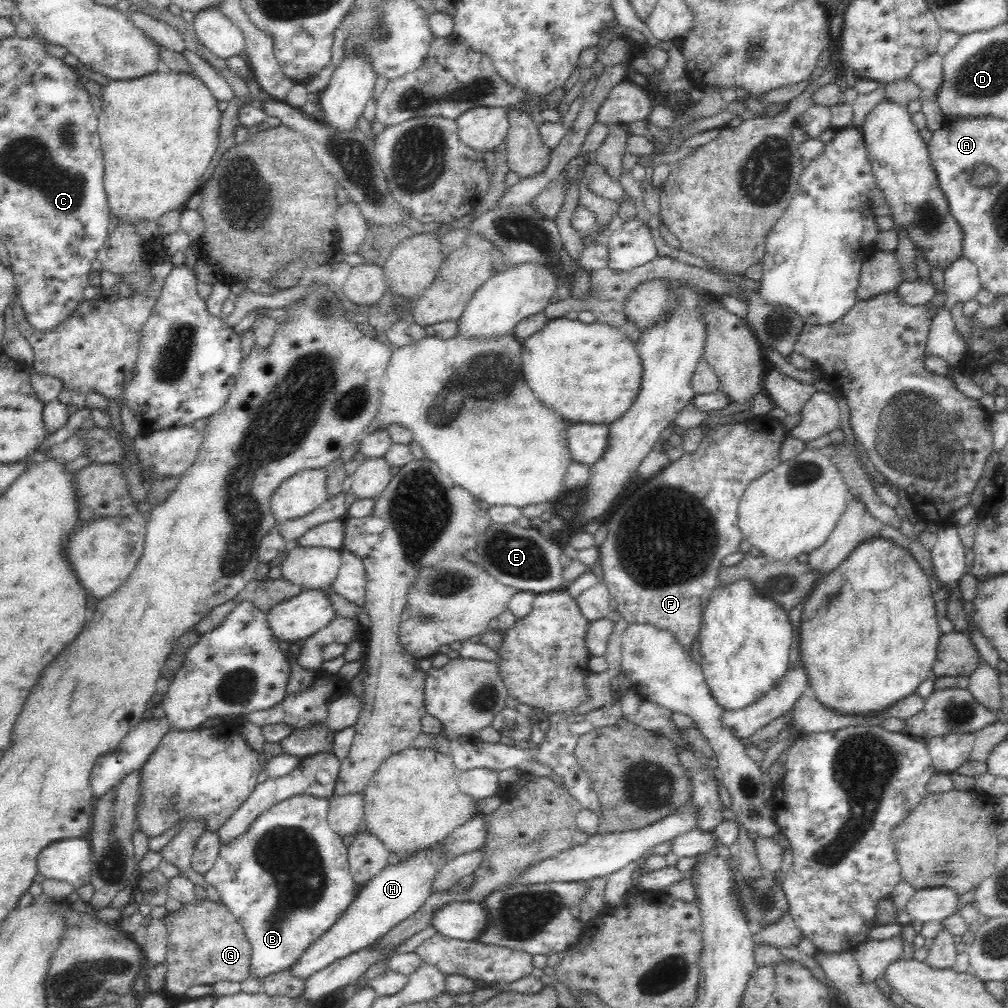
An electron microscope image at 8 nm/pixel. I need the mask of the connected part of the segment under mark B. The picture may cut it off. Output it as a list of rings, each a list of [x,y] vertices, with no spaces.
[[[306,792],[286,797],[256,818],[244,836],[238,836],[230,844],[222,846],[214,866],[202,875],[244,927],[251,944],[250,974],[256,974],[260,980],[267,974],[294,967],[304,952],[336,924],[336,920],[356,898],[348,846],[342,837],[332,831],[328,808],[328,797]]]

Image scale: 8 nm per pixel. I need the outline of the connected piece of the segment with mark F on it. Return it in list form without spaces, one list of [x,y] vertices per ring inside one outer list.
[[[760,415],[753,419],[750,417],[749,421],[739,419],[737,423],[732,423],[731,425],[716,425],[715,431],[704,436],[699,442],[696,452],[692,454],[685,453],[680,459],[670,462],[660,474],[648,481],[644,486],[640,486],[632,496],[628,496],[622,502],[622,506],[610,518],[606,540],[598,548],[598,562],[604,572],[603,582],[610,591],[611,597],[617,601],[617,610],[622,613],[626,622],[630,625],[635,623],[650,623],[656,625],[656,627],[666,628],[668,631],[674,633],[676,639],[680,641],[680,644],[684,645],[690,651],[690,645],[696,636],[698,636],[699,630],[701,629],[704,608],[710,604],[710,598],[718,589],[717,572],[722,567],[720,561],[726,558],[728,554],[734,554],[738,550],[738,544],[742,542],[743,534],[739,527],[738,516],[740,499],[744,496],[746,488],[748,488],[749,484],[752,484],[752,481],[756,481],[764,476],[764,474],[771,472],[781,462],[778,449],[787,438],[787,434],[788,430],[784,428],[780,420],[766,419],[766,415]]]

